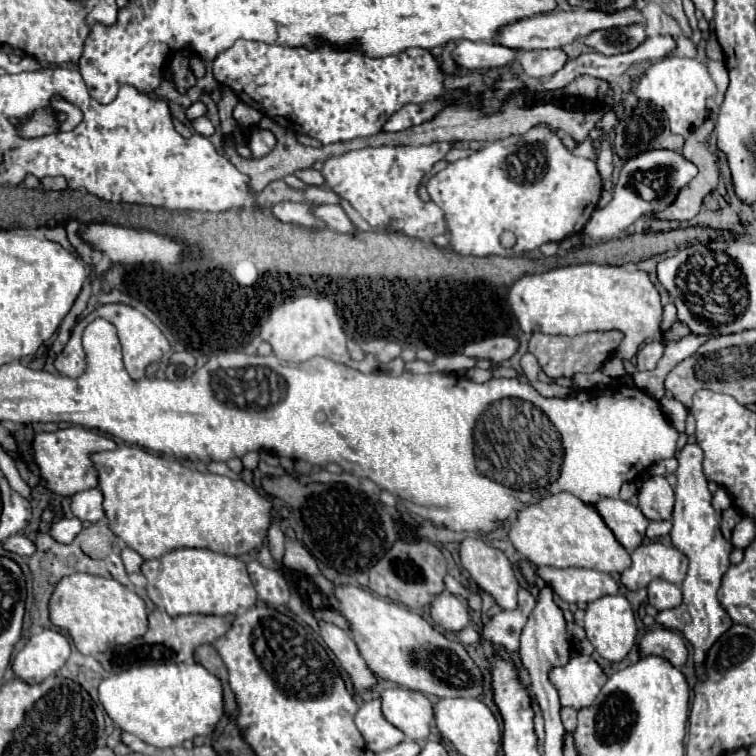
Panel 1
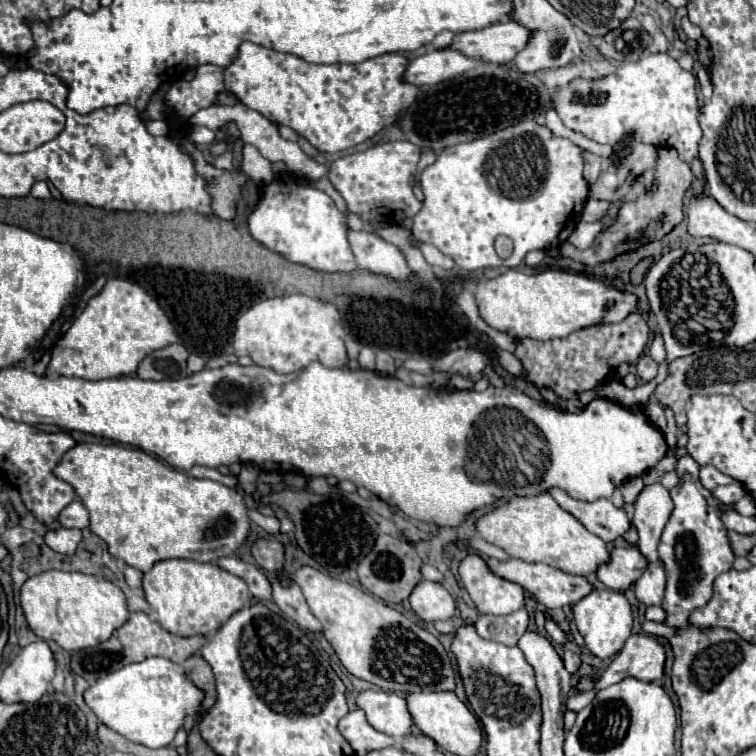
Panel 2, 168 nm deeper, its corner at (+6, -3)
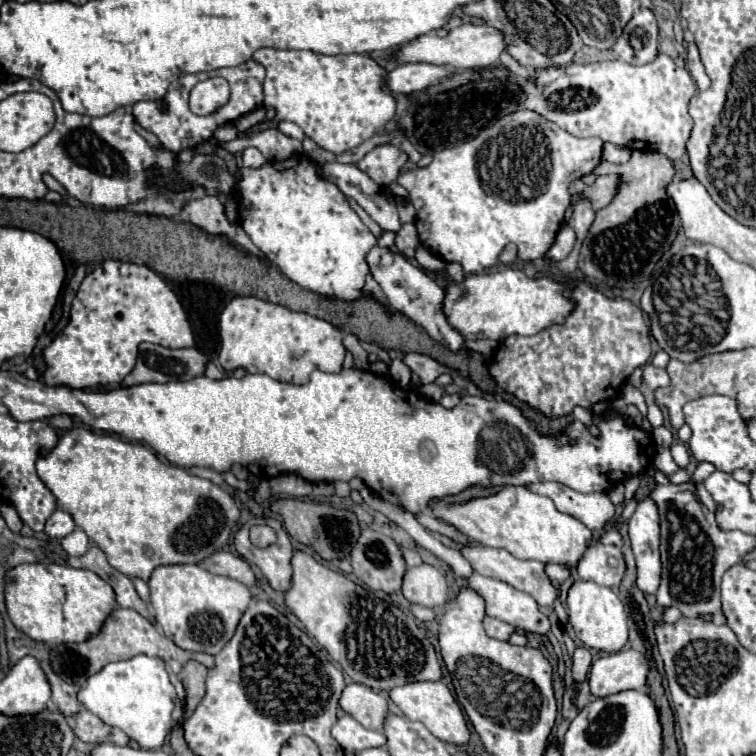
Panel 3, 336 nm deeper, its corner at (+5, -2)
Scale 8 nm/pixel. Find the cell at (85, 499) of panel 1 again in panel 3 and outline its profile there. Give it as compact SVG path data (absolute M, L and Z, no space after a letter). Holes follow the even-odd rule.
M54 510L52 516L48 518L46 526L44 526L44 532L50 536L50 538L56 538L56 540L62 540L64 536L68 536L70 532L74 532L76 524L72 520L70 514L66 514L64 510Z

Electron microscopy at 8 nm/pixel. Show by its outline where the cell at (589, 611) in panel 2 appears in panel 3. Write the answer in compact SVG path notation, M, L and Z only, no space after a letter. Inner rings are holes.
M574 580L566 598L568 622L584 646L600 652L620 652L628 640L628 612L614 590L588 580Z

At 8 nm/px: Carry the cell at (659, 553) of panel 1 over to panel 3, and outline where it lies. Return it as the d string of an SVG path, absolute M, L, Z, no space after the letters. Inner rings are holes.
M592 544L578 560L576 572L582 580L592 580L600 586L618 588L626 572L624 554L618 546Z

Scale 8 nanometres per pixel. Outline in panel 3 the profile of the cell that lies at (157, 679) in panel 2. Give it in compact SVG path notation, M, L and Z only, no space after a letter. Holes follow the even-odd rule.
M138 654L130 660L106 664L100 672L90 676L78 692L80 704L84 704L92 714L100 716L100 720L104 720L106 724L120 728L128 738L132 738L134 742L138 742L142 748L148 748L148 750L160 748L164 744L164 740L168 738L168 734L172 730L172 716L170 714L174 710L174 698L176 698L176 690L170 684L164 662L160 658L144 656L144 654Z

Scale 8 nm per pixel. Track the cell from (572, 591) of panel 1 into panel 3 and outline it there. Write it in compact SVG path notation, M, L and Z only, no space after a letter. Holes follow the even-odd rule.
M478 544L462 546L462 548L460 548L460 554L472 564L472 568L474 568L478 574L488 576L488 578L502 580L502 582L514 586L516 590L528 592L528 594L538 602L538 606L552 606L554 600L558 598L558 588L554 588L552 582L548 580L542 562L536 562L536 560L520 560L520 558L512 556L508 550L488 548L488 546L478 546Z

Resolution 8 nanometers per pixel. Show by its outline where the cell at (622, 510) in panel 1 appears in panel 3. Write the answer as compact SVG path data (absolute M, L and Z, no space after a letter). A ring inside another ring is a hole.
M538 482L538 484L528 484L526 488L530 492L548 496L560 512L574 516L590 530L602 532L606 524L614 518L614 504L608 498L608 494L598 494L598 492L582 494L560 482Z

